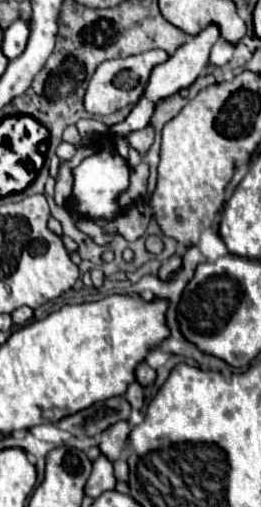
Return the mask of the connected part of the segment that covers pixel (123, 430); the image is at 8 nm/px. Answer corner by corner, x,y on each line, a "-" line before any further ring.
118,421
116,425
112,425
112,429
106,429
102,433
102,439
100,439
100,445
98,445
100,451
110,461
116,461
120,457
120,451
124,449
128,433
130,433
130,423
128,421

